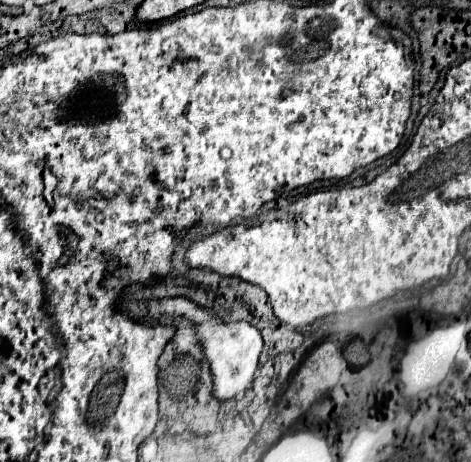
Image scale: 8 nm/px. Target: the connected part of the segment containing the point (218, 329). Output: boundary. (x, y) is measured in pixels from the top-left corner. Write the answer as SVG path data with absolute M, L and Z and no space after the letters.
M167 298L161 302L149 302L149 312L155 314L155 318L159 316L169 316L169 318L177 318L177 316L189 316L195 324L197 330L197 338L205 348L205 356L211 362L211 374L213 374L213 382L215 382L215 398L219 400L229 400L229 398L241 398L253 382L253 374L257 370L257 362L259 362L259 354L263 350L263 340L257 328L253 328L247 322L221 322L213 310L205 310L193 302L189 302L187 298Z

